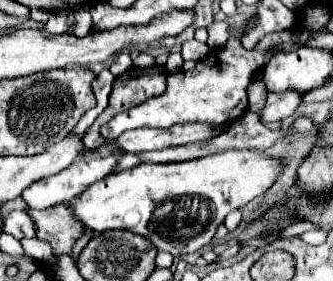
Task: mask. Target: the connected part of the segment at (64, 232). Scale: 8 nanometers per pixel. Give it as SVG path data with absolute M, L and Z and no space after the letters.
M67 203L43 211L29 209L29 217L33 217L37 237L51 243L55 257L71 253L71 245L83 233L83 225L77 221Z

